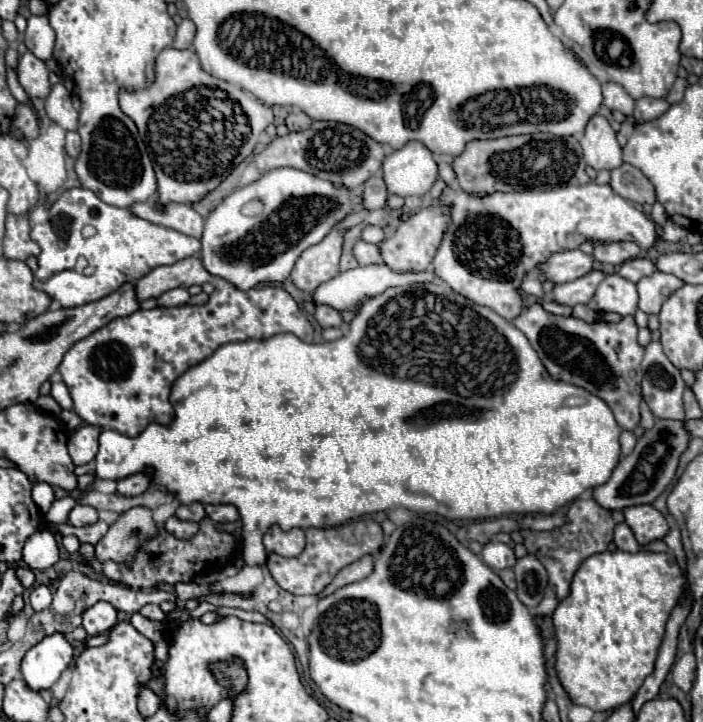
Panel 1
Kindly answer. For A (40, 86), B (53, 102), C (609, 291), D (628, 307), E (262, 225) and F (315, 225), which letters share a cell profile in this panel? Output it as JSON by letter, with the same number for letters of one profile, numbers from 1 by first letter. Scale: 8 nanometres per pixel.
{"A":1,"B":2,"C":3,"D":3,"E":4,"F":4}

